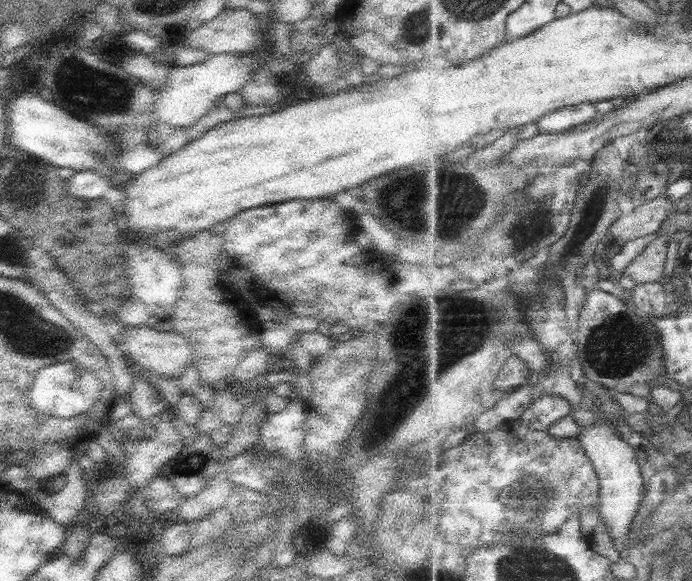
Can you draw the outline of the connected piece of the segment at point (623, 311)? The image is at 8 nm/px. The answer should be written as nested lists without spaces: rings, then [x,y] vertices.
[[[594,288],[586,294],[584,309],[580,313],[578,323],[578,367],[596,382],[605,384],[613,392],[624,392],[634,396],[648,397],[654,388],[654,382],[658,376],[663,376],[664,372],[664,345],[660,339],[658,327],[648,321],[646,317],[640,316],[637,309],[634,309],[629,299],[618,298],[610,292],[605,292],[600,288]]]

